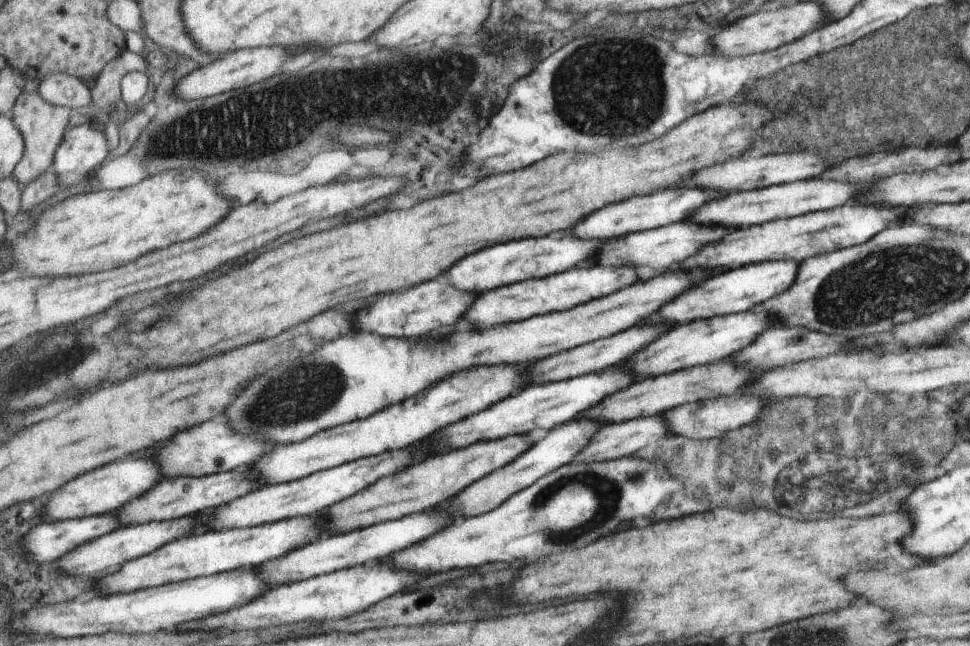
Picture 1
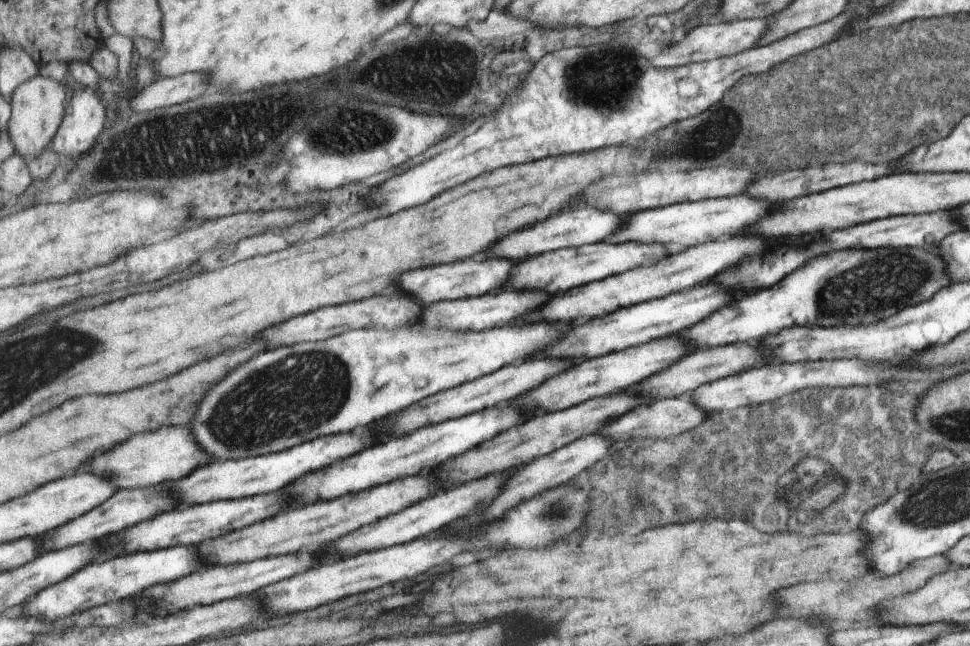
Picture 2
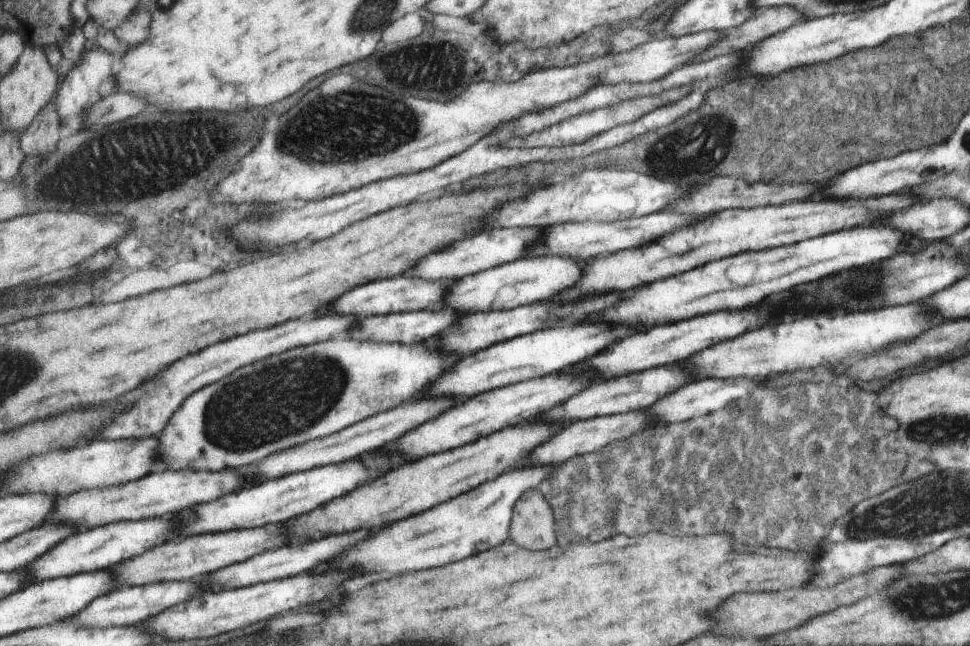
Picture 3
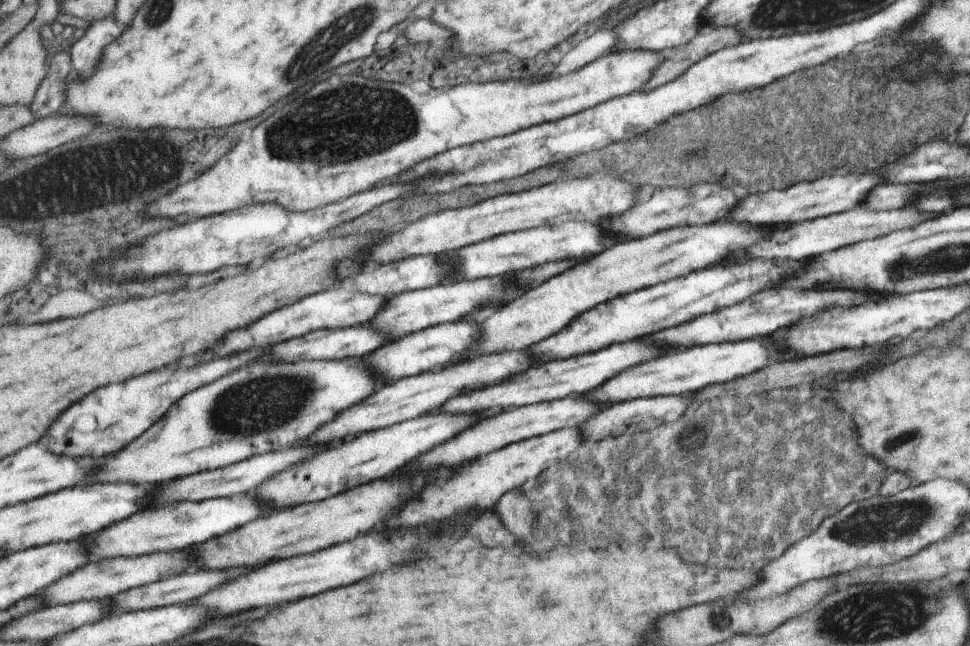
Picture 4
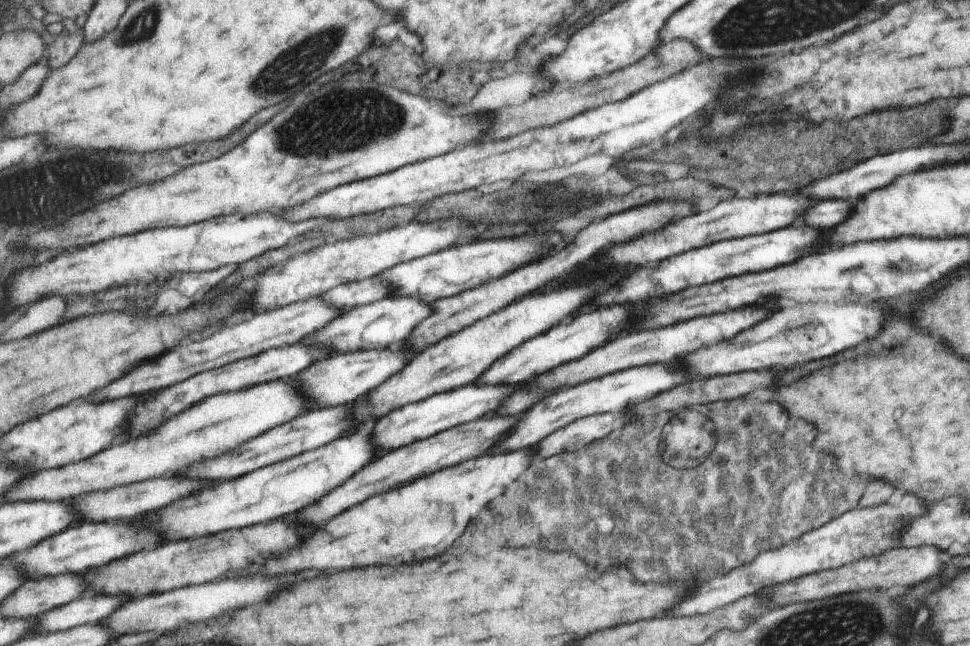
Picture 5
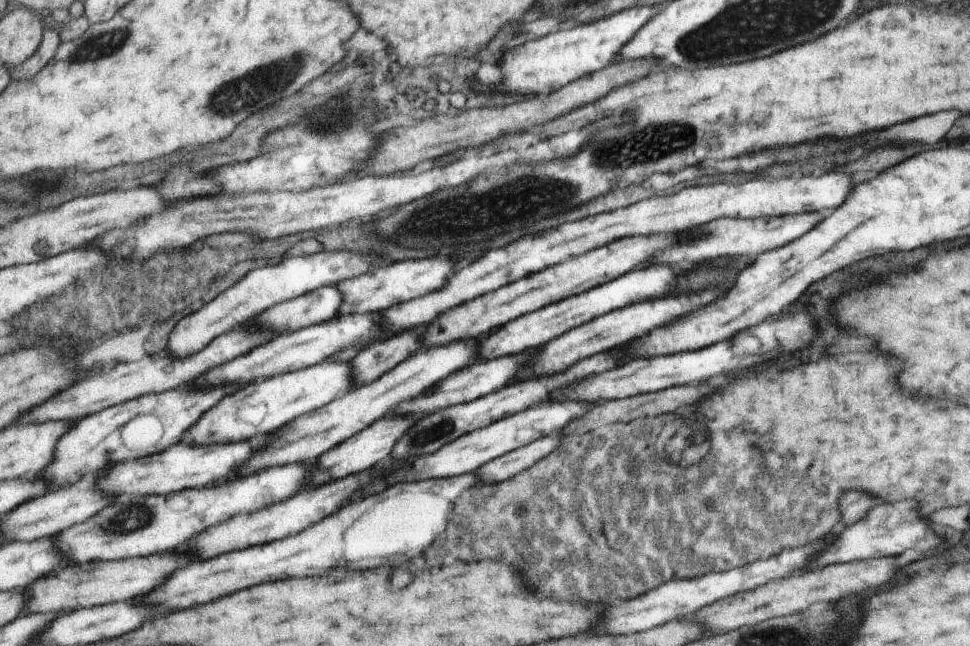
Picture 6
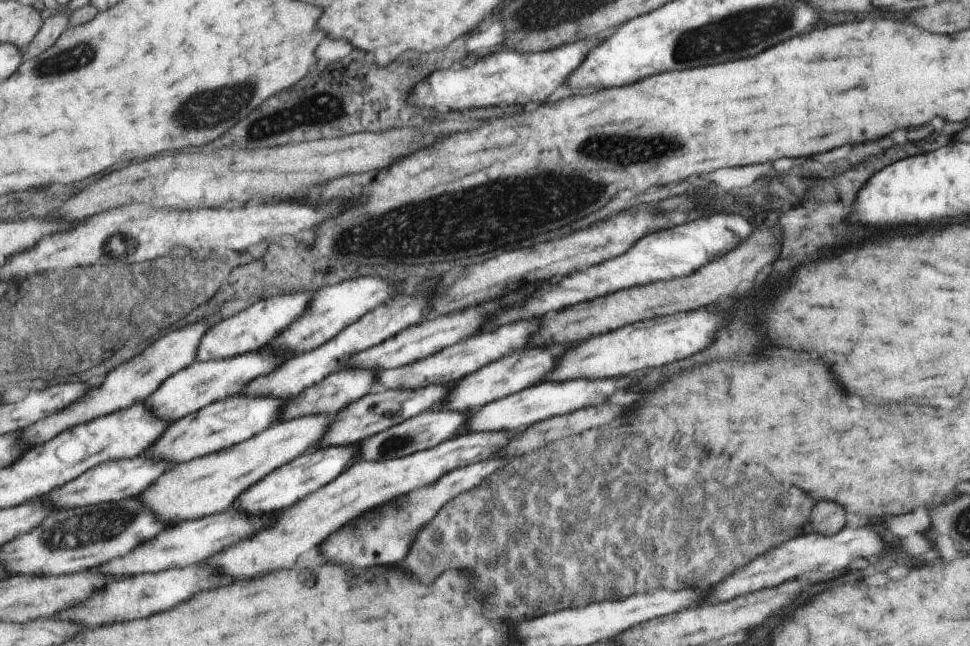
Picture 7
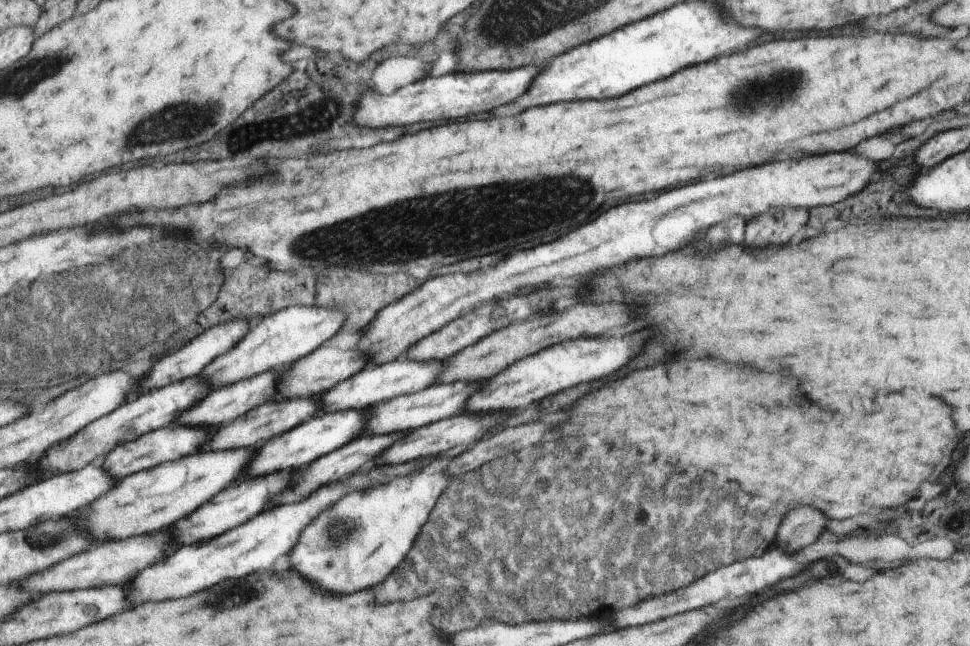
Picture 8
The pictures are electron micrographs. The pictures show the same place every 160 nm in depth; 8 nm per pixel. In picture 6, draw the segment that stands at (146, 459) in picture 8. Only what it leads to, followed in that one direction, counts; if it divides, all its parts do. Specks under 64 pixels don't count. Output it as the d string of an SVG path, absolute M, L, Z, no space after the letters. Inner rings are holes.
M327 360L306 369L255 381L235 394L229 394L211 412L203 414L203 418L199 418L199 422L189 428L193 440L191 444L231 444L272 434L294 422L297 417L312 413L331 400L345 396L356 386L353 377L354 371L350 363Z

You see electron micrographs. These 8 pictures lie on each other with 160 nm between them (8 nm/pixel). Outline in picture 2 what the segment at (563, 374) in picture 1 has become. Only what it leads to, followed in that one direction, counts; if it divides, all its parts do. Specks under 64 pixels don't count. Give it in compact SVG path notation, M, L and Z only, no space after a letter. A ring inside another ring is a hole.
M537 360L537 362L519 362L517 366L515 364L503 366L495 374L477 378L473 382L467 382L467 384L447 390L443 394L435 394L435 396L427 398L427 402L417 402L415 406L411 406L411 410L405 410L403 414L391 416L387 420L382 419L381 422L374 422L372 426L381 426L383 430L387 430L389 436L403 436L403 434L419 430L427 424L441 424L441 422L453 420L453 418L461 418L461 416L467 416L467 414L473 414L473 412L479 412L479 410L485 410L491 406L499 406L499 404L523 394L531 387L540 385L543 380L563 372L565 368L569 368L569 364L571 364L569 360Z

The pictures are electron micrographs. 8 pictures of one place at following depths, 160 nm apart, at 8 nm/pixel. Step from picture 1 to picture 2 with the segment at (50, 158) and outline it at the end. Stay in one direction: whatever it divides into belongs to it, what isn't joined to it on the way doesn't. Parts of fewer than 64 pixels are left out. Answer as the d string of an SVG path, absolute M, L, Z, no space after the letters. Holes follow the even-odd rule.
M35 76L27 84L19 86L11 98L12 116L9 120L9 136L15 142L16 153L26 161L35 160L49 142L55 140L67 114L67 92L64 84L49 76Z

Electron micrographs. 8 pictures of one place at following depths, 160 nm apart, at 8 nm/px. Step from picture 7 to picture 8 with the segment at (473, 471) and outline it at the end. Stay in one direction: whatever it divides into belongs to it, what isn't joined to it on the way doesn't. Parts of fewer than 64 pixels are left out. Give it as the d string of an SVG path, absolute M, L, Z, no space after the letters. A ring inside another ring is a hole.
M435 461L418 473L389 479L363 490L349 491L338 500L337 506L324 510L300 534L299 544L289 554L291 568L301 572L317 588L329 594L353 594L385 582L385 578L409 556L413 542L417 540L423 524L429 520L429 514L435 508L439 496L454 479L448 476L447 467L445 470L443 467L443 462Z

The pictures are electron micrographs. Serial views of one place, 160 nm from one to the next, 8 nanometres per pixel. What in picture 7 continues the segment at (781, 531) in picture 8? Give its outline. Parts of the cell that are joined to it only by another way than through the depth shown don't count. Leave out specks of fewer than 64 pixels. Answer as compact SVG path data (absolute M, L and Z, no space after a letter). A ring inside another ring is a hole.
M817 502L808 516L811 533L825 537L833 536L843 528L844 522L845 510L841 510L833 502Z

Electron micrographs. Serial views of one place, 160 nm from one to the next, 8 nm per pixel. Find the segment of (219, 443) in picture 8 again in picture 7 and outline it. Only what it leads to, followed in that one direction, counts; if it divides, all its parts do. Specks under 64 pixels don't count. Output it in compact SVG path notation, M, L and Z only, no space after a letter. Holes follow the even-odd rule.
M351 369L339 370L331 373L321 382L306 388L299 396L294 399L282 410L280 414L281 421L292 421L293 419L303 418L311 415L332 415L342 408L347 408L353 402L362 399L368 395L373 388L373 384L377 383L377 371L367 369Z

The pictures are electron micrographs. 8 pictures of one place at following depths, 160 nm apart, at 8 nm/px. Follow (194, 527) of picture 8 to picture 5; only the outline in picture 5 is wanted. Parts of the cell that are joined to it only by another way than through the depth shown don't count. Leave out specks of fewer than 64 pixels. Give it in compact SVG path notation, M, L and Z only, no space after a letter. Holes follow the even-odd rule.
M467 386L455 392L439 394L435 398L429 398L429 400L423 400L423 402L417 402L405 408L398 408L386 414L385 417L381 417L370 426L370 435L380 454L389 453L389 450L394 451L401 446L422 441L457 425L496 414L499 403L513 388L515 386Z

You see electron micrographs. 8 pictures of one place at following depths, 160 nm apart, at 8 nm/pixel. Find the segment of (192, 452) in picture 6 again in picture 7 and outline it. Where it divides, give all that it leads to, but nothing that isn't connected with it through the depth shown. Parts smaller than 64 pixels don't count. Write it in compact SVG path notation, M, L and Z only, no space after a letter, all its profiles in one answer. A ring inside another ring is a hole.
M149 458L102 462L101 465L94 466L93 469L89 469L66 485L52 490L43 497L46 498L44 504L55 510L61 510L119 502L119 500L123 500L123 494L125 494L125 498L135 498L141 494L141 490L147 490L161 474L165 474L165 470L167 470L165 462L153 462Z

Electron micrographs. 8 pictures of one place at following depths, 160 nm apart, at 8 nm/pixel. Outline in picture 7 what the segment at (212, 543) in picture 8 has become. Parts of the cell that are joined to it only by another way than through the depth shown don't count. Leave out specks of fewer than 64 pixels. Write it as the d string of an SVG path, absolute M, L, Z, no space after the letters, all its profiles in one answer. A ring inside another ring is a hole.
M517 431L494 433L467 433L453 437L436 447L419 451L404 457L382 461L361 461L345 469L334 481L328 482L319 490L308 494L293 504L291 508L275 516L275 524L263 528L225 548L223 552L209 558L205 564L211 564L219 574L227 578L253 578L281 568L293 568L301 554L317 548L325 538L343 524L353 521L367 510L376 508L415 490L429 486L444 474L498 456L499 449L506 447L506 442Z

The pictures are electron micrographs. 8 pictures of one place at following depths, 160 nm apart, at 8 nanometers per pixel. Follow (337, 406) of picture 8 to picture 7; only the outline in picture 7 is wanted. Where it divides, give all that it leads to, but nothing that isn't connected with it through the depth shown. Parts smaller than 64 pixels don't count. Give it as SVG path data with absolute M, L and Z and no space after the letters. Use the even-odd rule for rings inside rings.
M527 320L527 322L501 326L501 328L497 328L493 332L483 332L483 334L467 338L465 342L459 342L459 344L455 344L451 348L445 348L439 354L422 358L407 366L380 370L376 382L384 386L386 390L417 390L417 388L427 388L427 386L431 385L456 383L459 379L477 372L479 368L499 360L499 356L523 348L523 344L527 342L529 334L535 332L535 328L537 328L537 320Z

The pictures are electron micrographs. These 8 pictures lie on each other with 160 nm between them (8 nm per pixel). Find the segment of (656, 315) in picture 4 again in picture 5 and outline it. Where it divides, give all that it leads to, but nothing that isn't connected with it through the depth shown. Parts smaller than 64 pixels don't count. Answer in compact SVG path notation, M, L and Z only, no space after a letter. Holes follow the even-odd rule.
M609 306L609 308L597 308L589 314L575 316L569 324L559 324L547 330L547 334L539 334L539 338L531 338L531 342L523 342L523 346L515 346L511 354L505 354L487 374L483 374L477 384L487 386L487 384L519 384L519 380L529 380L533 376L539 376L559 364L571 362L575 358L585 356L589 350L601 346L603 342L609 340L613 332L619 332L631 318L631 312L635 312L635 306Z

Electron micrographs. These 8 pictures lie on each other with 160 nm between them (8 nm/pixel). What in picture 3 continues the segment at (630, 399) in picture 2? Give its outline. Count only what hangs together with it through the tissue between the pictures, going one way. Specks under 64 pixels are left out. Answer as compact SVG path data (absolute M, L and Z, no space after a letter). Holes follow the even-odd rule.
M531 420L527 424L513 425L490 434L487 438L481 438L475 444L467 444L463 448L443 452L431 458L417 459L417 462L403 464L401 468L395 468L378 479L369 481L366 486L358 486L342 497L331 500L312 510L307 514L289 519L288 536L293 541L311 543L321 538L331 537L335 534L355 532L355 530L373 530L383 528L389 522L397 522L409 516L415 516L419 512L431 510L433 506L453 500L459 494L465 494L479 484L497 478L501 473L518 469L524 464L526 454L539 443L548 441L559 429L560 423L543 423L539 420ZM463 488L463 490L461 490ZM367 490L367 496L365 496Z

